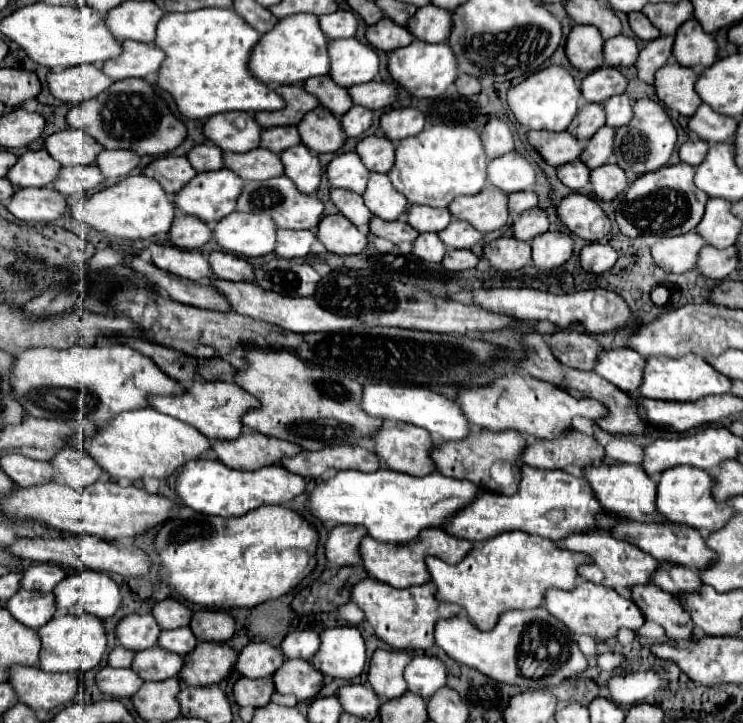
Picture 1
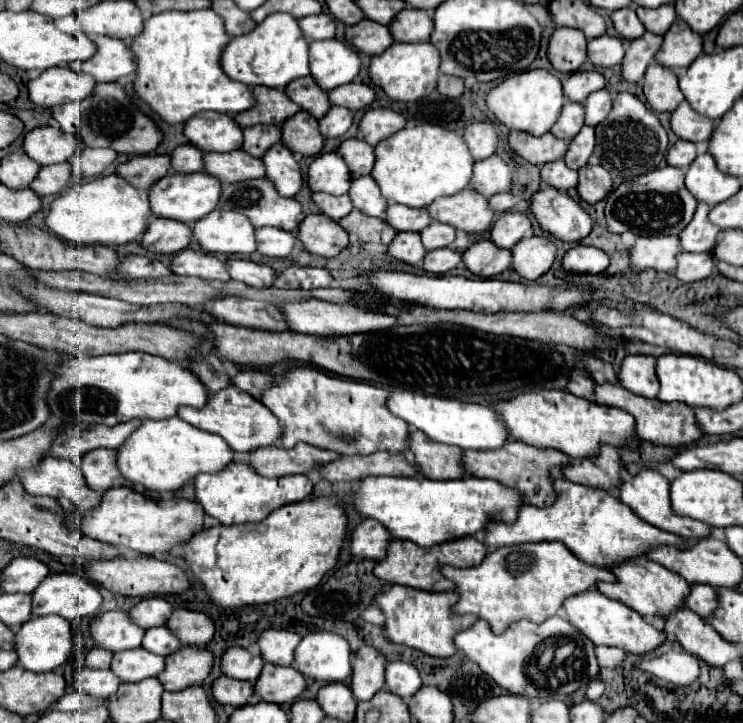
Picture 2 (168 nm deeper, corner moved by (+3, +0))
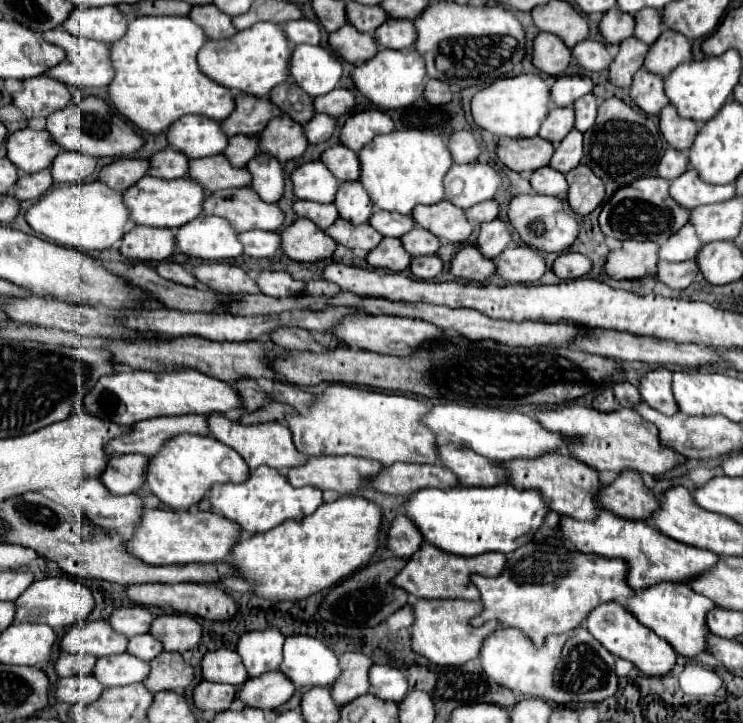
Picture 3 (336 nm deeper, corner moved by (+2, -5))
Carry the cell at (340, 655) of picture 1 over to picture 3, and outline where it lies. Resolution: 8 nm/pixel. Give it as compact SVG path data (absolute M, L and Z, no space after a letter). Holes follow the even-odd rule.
M309 635L287 637L281 671L297 687L331 687L341 673L337 655Z

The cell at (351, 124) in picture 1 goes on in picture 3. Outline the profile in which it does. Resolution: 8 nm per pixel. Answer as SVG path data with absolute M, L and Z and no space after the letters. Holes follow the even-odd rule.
M317 113L307 125L305 125L305 137L309 143L323 143L329 141L333 131L337 127L337 121L333 117L327 117L323 113Z

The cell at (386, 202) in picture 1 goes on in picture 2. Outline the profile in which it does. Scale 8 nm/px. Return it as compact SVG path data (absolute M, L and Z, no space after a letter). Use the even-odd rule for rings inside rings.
M372 176L354 178L348 196L352 200L352 206L366 216L382 218L386 214L386 200L382 200L380 188Z

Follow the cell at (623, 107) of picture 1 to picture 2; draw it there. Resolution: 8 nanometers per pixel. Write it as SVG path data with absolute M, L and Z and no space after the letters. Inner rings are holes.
M606 90L592 92L584 102L584 112L586 112L584 122L588 126L598 126L610 112L610 104L612 104L612 96Z

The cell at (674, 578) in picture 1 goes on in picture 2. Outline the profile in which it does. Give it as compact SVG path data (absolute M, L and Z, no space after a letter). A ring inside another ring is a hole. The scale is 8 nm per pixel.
M696 584L692 586L690 596L686 598L686 606L702 618L708 618L718 608L718 592L706 584Z

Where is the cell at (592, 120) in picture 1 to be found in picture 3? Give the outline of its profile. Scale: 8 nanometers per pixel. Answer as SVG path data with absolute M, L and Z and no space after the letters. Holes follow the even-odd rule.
M553 107L551 113L547 115L547 119L543 121L541 129L539 129L539 137L551 141L553 145L559 145L559 141L563 141L563 137L567 137L567 133L575 129L575 113L571 107L559 109Z

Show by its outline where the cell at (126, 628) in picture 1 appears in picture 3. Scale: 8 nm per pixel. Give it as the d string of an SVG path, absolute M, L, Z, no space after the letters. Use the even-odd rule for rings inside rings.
M87 621L73 627L61 639L61 651L67 653L91 653L95 657L115 655L127 651L129 637L115 633L109 621Z

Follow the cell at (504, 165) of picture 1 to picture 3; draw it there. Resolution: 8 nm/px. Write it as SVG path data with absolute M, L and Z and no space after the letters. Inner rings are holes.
M487 163L453 165L445 175L445 199L461 209L469 209L481 201L489 201L503 187L501 175Z

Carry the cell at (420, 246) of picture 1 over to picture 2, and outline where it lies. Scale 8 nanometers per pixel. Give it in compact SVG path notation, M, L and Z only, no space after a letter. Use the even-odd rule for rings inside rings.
M398 232L388 246L388 256L402 260L406 264L422 262L424 254L426 254L426 250L422 248L420 234L416 234L416 232Z

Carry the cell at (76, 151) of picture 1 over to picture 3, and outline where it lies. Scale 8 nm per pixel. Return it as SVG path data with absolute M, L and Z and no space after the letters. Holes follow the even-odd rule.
M27 127L7 137L7 157L23 173L47 169L61 151L63 149L55 145L55 141L47 131L35 131Z

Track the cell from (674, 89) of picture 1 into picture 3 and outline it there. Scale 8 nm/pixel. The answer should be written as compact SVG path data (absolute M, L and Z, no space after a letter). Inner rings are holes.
M641 69L633 79L631 99L647 115L659 115L661 109L669 105L665 89L663 89L663 79L645 69Z

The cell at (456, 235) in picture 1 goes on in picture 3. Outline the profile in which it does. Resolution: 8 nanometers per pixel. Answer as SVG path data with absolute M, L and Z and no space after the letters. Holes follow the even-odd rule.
M413 229L411 233L403 235L401 237L401 243L403 247L411 253L411 257L419 257L419 255L433 255L439 251L441 247L441 241L435 239L433 233L429 233L427 229Z

